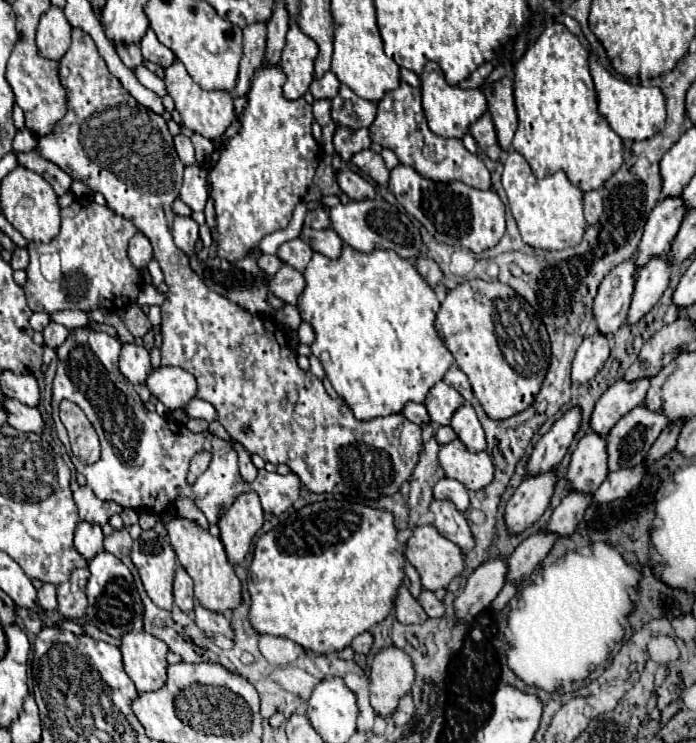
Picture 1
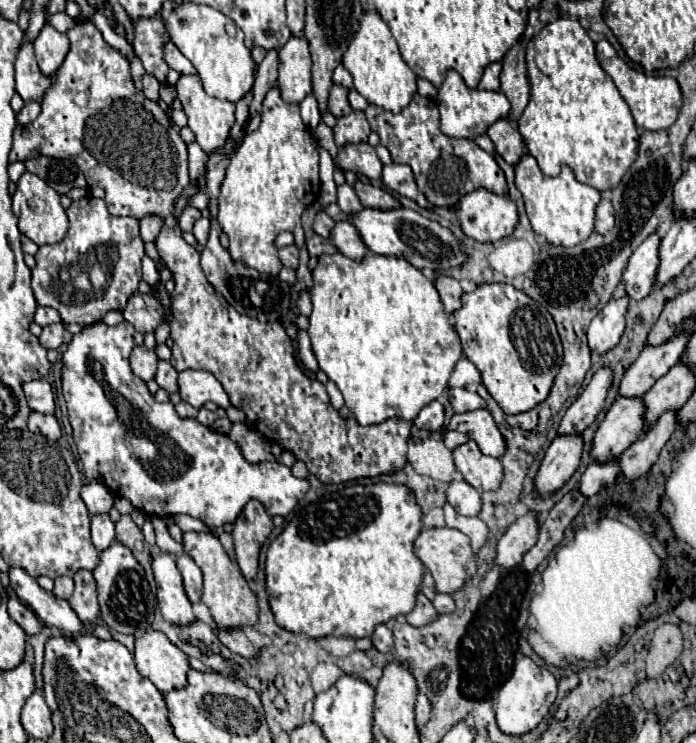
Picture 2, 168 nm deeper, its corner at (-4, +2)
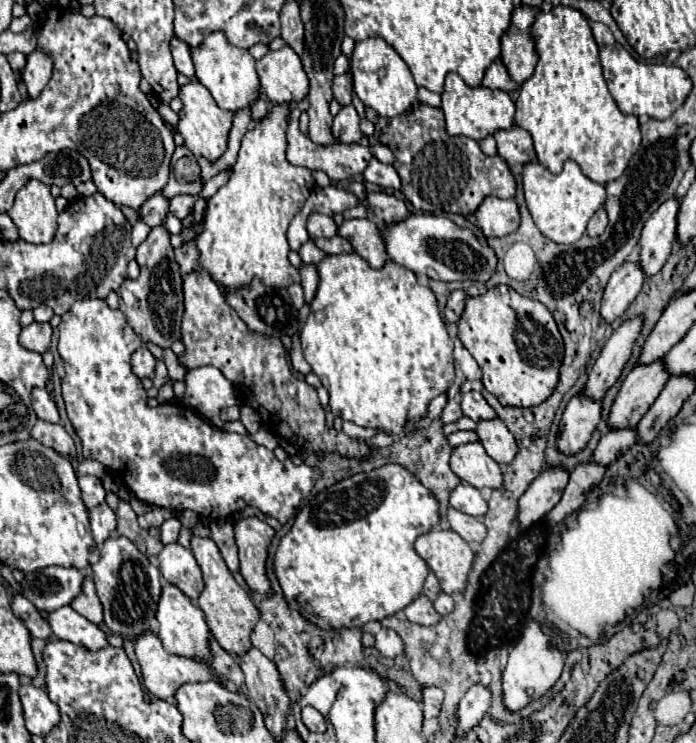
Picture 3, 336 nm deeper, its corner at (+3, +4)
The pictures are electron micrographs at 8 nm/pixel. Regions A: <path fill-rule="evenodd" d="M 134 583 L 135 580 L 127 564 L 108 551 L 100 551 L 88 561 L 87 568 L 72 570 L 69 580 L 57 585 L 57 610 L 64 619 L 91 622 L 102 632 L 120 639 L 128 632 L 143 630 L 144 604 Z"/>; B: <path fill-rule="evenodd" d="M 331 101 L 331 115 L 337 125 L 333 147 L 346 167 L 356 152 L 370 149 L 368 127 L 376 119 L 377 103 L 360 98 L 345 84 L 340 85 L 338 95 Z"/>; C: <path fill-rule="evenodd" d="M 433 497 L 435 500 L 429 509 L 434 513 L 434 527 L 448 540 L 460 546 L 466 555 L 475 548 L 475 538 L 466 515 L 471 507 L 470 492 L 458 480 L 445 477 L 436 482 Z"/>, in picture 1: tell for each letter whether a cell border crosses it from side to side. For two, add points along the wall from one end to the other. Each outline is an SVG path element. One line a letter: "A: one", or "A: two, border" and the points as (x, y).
A: two, border (87, 566), (89, 575), (85, 586), (87, 605), (84, 620)
B: two, border (337, 126), (345, 125), (353, 128), (367, 128)
C: two, border (435, 500), (448, 499), (465, 513)

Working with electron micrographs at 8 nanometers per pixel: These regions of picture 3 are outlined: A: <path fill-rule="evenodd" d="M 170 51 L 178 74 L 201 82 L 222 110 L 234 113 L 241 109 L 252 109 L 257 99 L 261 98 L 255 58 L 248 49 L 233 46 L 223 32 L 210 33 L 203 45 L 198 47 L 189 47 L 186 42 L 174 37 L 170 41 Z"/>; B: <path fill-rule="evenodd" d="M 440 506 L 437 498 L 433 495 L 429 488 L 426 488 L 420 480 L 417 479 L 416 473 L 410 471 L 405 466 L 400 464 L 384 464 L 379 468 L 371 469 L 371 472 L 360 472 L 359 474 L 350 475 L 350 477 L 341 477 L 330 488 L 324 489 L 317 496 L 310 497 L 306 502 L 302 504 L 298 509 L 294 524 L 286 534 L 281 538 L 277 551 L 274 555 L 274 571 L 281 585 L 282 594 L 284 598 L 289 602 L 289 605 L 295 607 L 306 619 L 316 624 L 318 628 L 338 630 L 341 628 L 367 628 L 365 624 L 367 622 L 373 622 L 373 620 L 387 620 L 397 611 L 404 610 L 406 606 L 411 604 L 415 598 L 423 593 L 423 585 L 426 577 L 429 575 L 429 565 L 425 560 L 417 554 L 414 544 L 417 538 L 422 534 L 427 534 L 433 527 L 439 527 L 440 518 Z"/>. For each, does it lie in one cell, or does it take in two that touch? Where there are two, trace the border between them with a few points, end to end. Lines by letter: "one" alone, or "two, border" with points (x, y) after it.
A: two, border (191, 47), (193, 63), (195, 79)
B: one

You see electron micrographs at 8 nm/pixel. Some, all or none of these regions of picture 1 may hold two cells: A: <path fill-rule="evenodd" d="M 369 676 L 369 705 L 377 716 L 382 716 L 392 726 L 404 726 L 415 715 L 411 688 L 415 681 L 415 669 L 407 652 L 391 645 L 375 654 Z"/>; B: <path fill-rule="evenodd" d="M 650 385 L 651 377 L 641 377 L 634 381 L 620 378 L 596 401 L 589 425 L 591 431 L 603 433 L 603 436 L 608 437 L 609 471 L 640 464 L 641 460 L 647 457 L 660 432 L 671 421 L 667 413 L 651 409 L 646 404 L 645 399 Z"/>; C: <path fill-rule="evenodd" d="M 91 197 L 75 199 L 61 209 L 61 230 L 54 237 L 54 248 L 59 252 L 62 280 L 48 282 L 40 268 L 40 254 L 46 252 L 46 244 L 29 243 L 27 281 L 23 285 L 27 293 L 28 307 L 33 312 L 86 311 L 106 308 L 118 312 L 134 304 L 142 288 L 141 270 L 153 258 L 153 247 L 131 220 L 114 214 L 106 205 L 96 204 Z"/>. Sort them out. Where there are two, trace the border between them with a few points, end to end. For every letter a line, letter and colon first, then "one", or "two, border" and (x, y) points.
A: two, border (410, 693), (407, 693), (398, 702), (390, 718), (391, 721)
B: two, border (645, 403), (637, 404), (624, 414), (612, 426), (607, 435)
C: two, border (138, 230), (129, 239), (127, 256), (131, 263), (140, 270)

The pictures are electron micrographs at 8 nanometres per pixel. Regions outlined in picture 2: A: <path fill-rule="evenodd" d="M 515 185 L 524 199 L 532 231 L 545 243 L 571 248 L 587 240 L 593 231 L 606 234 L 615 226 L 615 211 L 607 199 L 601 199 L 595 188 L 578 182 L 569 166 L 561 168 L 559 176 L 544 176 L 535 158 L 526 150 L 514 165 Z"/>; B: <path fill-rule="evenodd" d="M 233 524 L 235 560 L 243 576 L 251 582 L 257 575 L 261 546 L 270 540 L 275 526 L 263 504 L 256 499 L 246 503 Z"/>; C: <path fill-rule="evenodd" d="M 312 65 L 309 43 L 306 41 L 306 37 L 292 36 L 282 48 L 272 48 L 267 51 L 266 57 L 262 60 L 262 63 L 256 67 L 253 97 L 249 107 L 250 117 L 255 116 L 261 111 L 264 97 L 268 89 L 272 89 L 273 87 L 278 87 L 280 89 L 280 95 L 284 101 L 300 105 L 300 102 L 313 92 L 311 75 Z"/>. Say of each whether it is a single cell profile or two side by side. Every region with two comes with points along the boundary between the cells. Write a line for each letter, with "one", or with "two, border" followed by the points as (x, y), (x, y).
A: two, border (600, 198), (594, 207), (595, 230)
B: one
C: two, border (279, 49), (277, 68), (277, 86)

